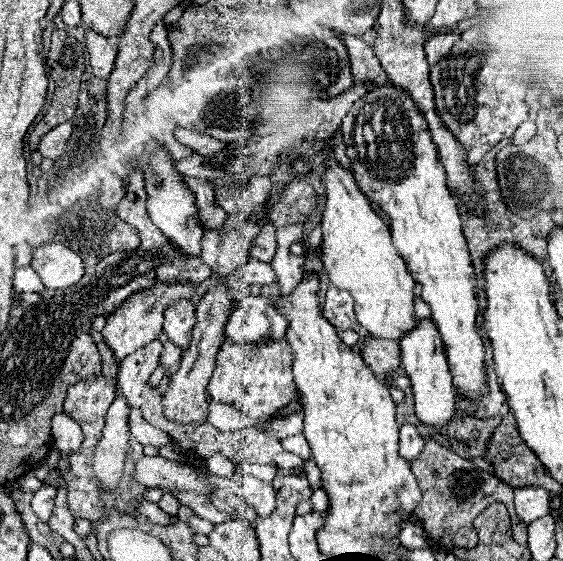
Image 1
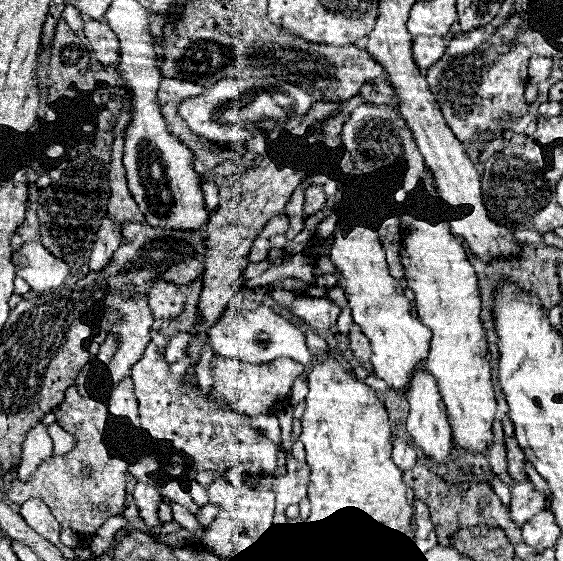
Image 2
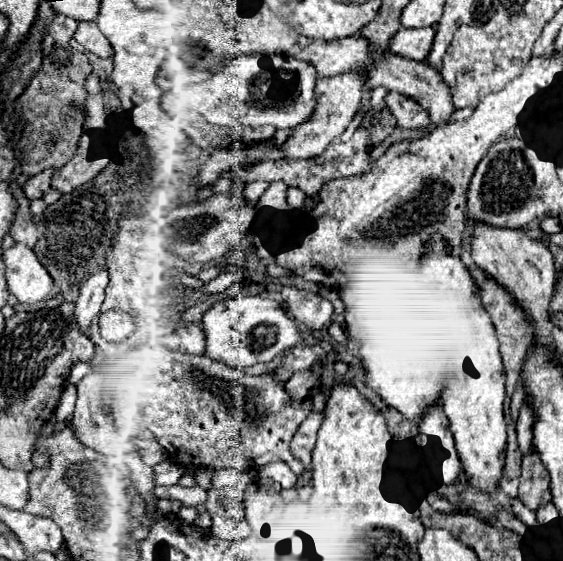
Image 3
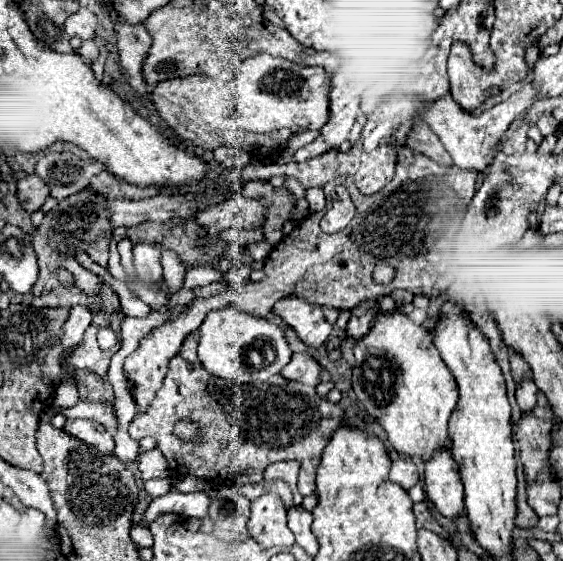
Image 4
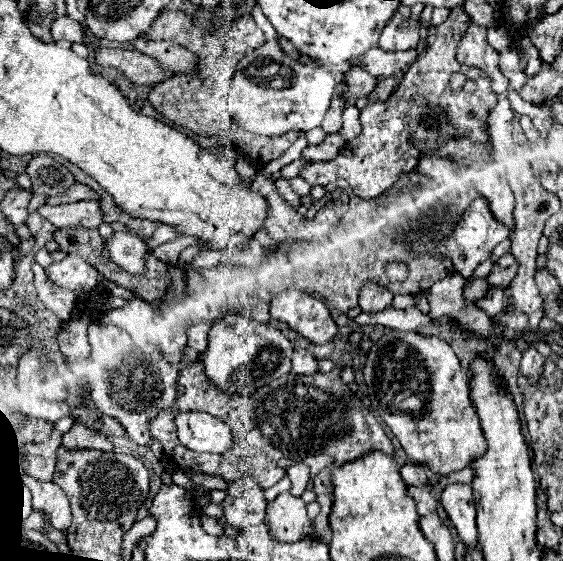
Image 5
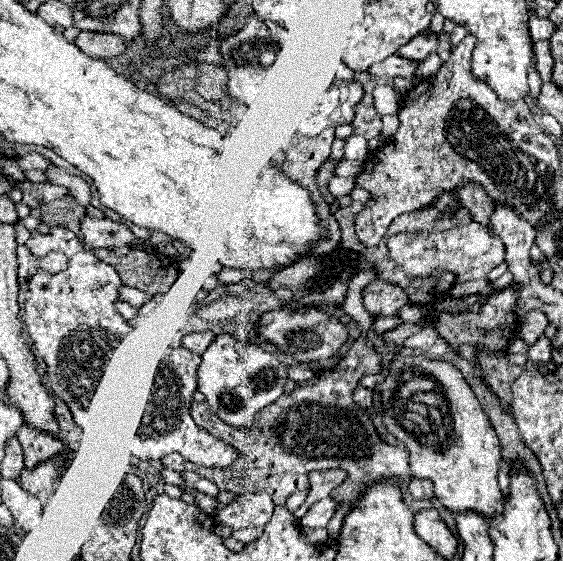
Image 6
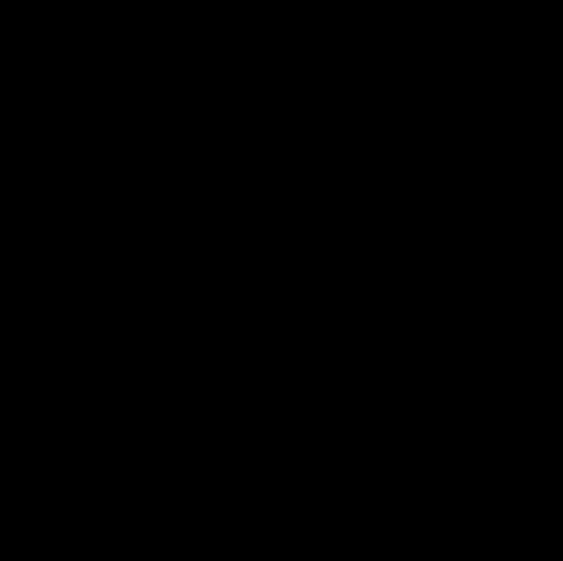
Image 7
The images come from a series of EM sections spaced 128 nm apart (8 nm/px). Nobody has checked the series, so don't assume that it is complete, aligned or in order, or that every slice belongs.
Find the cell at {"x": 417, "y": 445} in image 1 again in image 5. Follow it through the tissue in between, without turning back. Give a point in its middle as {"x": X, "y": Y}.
{"x": 413, "y": 474}

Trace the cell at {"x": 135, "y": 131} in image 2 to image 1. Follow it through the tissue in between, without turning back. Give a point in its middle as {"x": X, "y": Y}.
{"x": 172, "y": 207}

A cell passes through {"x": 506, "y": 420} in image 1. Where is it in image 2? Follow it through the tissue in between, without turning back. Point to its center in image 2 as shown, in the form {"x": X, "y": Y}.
{"x": 516, "y": 459}

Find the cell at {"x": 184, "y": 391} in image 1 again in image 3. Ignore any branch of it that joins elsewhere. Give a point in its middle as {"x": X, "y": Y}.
{"x": 338, "y": 100}

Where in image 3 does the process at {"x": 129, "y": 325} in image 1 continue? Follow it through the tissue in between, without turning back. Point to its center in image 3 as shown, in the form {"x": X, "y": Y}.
{"x": 92, "y": 426}

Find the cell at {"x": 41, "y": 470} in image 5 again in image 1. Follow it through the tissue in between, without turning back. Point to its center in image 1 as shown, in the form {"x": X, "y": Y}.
{"x": 16, "y": 404}

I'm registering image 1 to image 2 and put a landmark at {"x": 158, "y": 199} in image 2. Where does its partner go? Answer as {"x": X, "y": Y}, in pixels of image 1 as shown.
{"x": 164, "y": 195}

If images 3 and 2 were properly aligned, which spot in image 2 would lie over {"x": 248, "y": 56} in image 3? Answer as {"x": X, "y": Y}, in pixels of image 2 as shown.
{"x": 247, "y": 66}

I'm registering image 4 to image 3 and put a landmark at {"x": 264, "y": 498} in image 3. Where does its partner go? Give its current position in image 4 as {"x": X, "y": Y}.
{"x": 263, "y": 508}

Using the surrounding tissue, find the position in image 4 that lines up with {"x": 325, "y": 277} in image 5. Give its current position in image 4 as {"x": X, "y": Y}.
{"x": 316, "y": 282}

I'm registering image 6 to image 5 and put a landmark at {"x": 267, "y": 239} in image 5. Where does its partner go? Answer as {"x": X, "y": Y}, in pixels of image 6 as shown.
{"x": 289, "y": 241}

